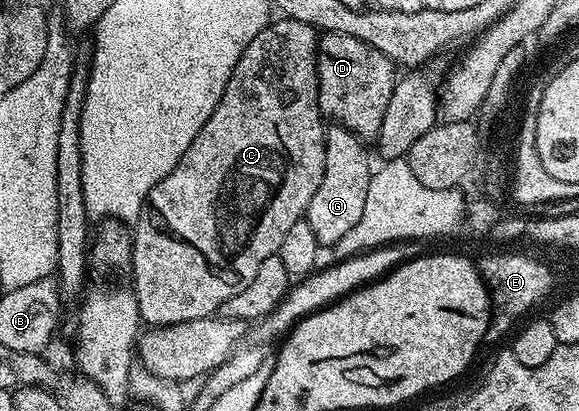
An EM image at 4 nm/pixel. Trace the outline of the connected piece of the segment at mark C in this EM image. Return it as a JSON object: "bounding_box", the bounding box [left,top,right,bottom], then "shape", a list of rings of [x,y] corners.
{"bounding_box":[130,16,326,327],"shape":[[[280,16],[277,19],[277,22],[276,19],[269,21],[268,26],[262,28],[262,32],[258,32],[258,36],[250,40],[250,44],[246,44],[246,52],[242,52],[222,92],[222,100],[218,100],[218,108],[214,108],[210,120],[202,124],[202,132],[194,136],[194,144],[186,148],[182,160],[178,160],[173,170],[158,184],[154,184],[150,192],[147,205],[151,209],[153,206],[155,212],[161,217],[160,222],[168,233],[168,246],[148,246],[147,224],[144,220],[135,223],[130,271],[132,270],[132,278],[136,281],[134,293],[140,309],[140,321],[149,327],[173,326],[186,320],[213,317],[224,307],[226,300],[230,300],[230,296],[238,296],[238,292],[242,292],[242,288],[246,288],[246,284],[250,284],[254,276],[258,276],[258,268],[262,260],[279,255],[282,240],[286,240],[286,232],[290,232],[290,228],[294,228],[294,224],[301,222],[307,215],[310,200],[314,200],[314,192],[318,192],[318,184],[322,184],[322,176],[326,172],[326,144],[324,143],[326,122],[319,108],[318,31],[310,24],[302,24],[293,18]]]}

